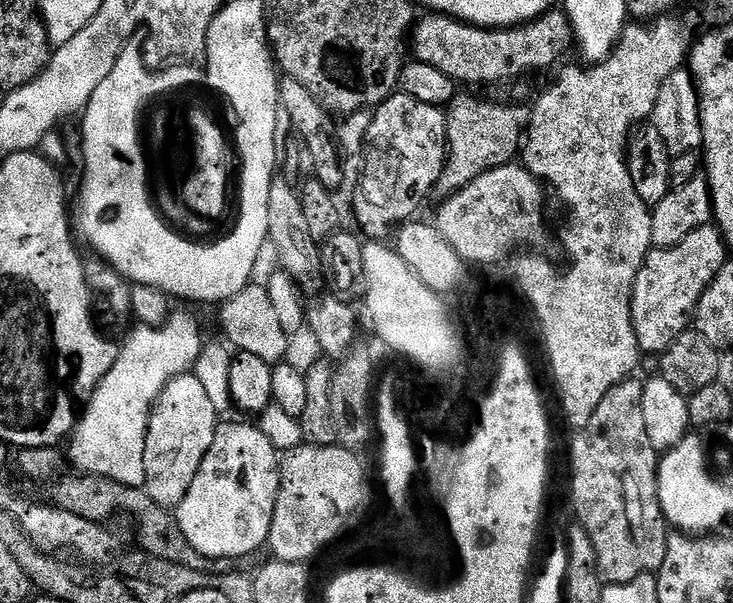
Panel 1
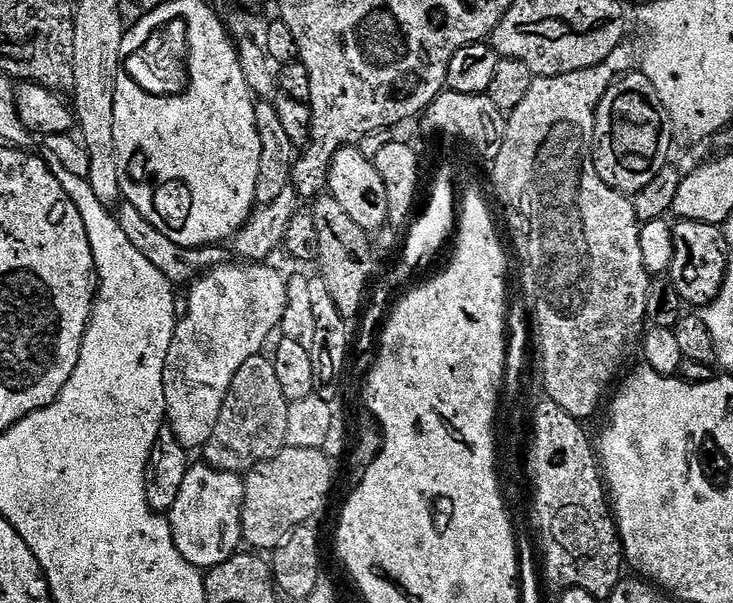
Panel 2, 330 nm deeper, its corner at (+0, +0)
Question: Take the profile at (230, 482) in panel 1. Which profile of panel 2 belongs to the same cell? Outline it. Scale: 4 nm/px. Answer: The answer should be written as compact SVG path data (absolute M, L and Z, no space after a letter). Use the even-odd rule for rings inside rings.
M197 462L192 469L187 469L182 478L182 486L178 490L178 498L174 498L172 511L167 513L168 525L172 527L172 541L180 556L187 562L201 570L211 570L218 567L232 556L237 555L242 540L240 526L240 508L244 505L244 481L237 473L219 472L217 468L210 468L203 462Z

